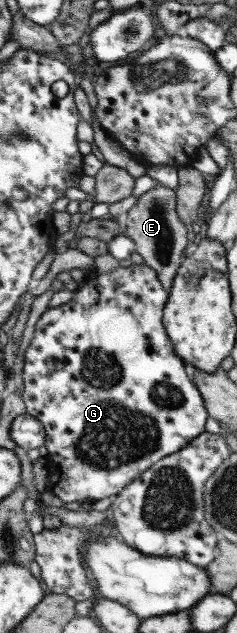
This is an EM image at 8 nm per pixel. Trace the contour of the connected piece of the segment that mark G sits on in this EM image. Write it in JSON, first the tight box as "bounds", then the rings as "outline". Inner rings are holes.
{"bounds":[22,263,209,507],"outline":[[[145,263],[131,265],[128,268],[118,267],[102,275],[91,274],[88,281],[73,294],[70,301],[47,310],[35,324],[33,339],[25,352],[22,395],[27,412],[40,419],[46,429],[44,445],[48,449],[47,464],[50,471],[48,488],[68,507],[120,495],[121,490],[137,480],[143,472],[152,468],[158,461],[184,449],[194,438],[206,432],[209,410],[206,408],[205,398],[197,383],[188,378],[188,372],[184,370],[185,362],[177,353],[166,328],[165,309],[170,295],[158,276],[158,272]]]}

